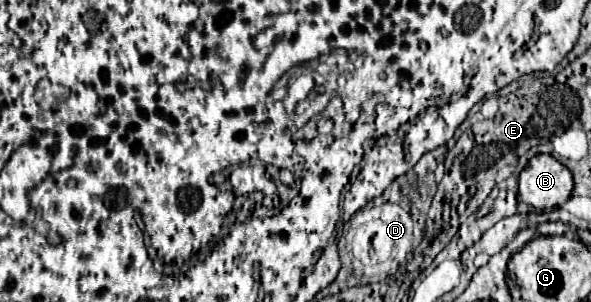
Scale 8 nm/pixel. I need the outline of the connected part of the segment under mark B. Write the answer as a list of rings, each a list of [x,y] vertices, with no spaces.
[[[550,154],[534,156],[518,178],[520,200],[536,212],[552,210],[562,206],[572,190],[572,172]]]

